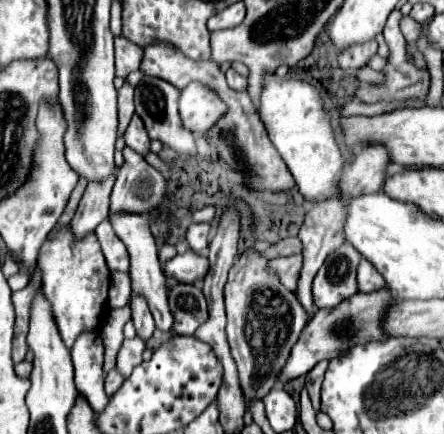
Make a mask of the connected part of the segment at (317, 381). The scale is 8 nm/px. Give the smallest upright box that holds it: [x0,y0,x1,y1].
[306,361,328,411]

